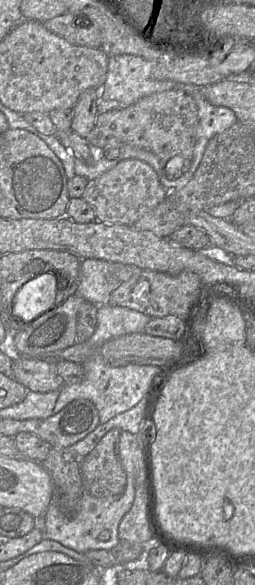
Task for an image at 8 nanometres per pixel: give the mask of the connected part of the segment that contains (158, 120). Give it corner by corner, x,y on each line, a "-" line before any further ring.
167,90
144,96
132,105
98,114
86,140
101,149
131,145
154,152
167,161
181,155
184,157
182,176
191,166
197,127
198,109
194,98
181,90

